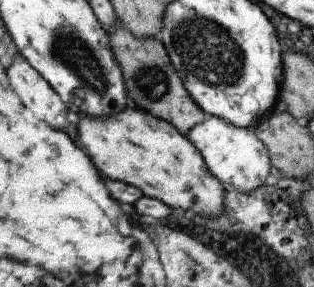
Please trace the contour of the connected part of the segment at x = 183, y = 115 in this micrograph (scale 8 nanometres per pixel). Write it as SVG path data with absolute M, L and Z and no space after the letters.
M122 24L107 29L110 45L114 52L118 68L124 74L124 83L128 100L139 109L143 109L158 119L170 122L182 135L187 136L194 126L202 123L207 114L191 98L180 74L172 65L171 59L159 38L138 39Z

